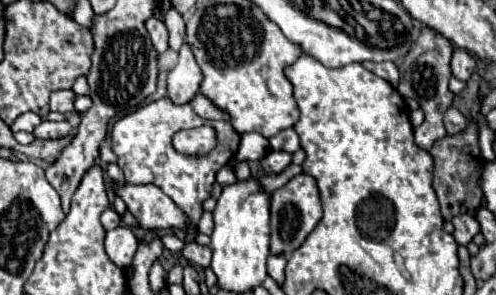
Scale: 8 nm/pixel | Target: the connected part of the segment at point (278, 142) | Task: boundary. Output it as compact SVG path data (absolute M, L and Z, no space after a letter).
M285 129L279 135L269 139L271 149L275 151L287 151L287 153L295 153L299 149L299 135L295 133L295 129Z

